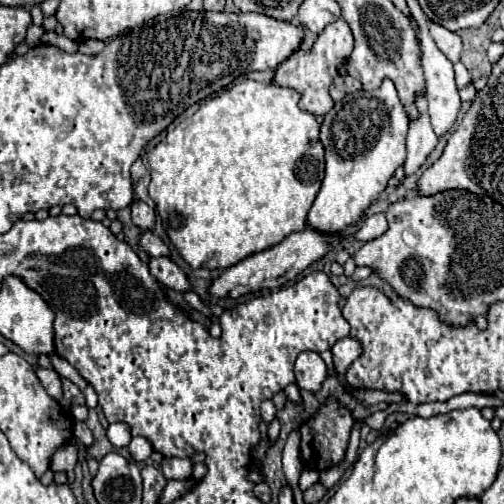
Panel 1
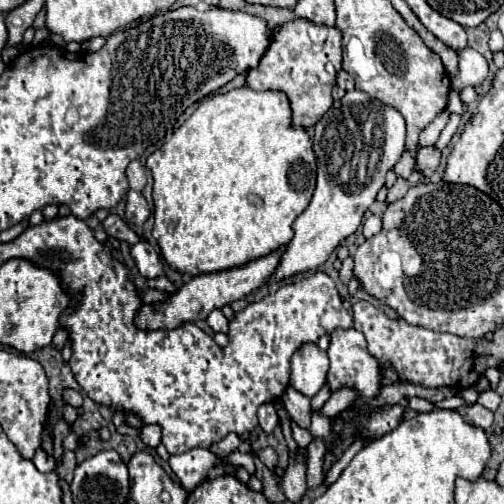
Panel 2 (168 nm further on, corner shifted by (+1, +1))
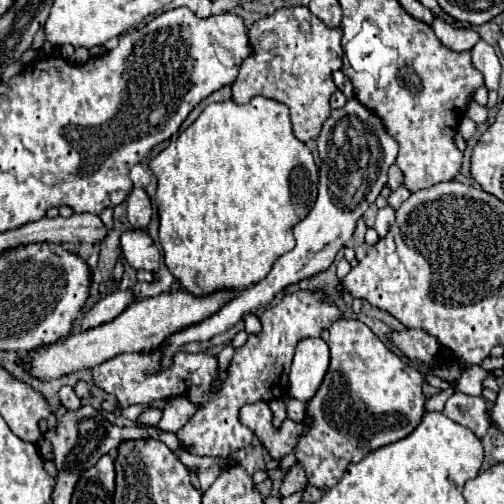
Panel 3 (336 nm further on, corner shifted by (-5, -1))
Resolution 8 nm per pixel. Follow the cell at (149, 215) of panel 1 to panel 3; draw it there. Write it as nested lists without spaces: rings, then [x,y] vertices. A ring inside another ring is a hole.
[[[143,188],[131,190],[127,198],[127,220],[137,230],[145,230],[151,222],[151,200]]]

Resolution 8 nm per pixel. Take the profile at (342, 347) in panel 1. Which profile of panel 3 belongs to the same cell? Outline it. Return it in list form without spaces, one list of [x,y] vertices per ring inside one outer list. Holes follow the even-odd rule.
[[[337,320],[329,328],[329,334],[331,366],[315,398],[307,402],[307,414],[313,416],[311,428],[287,418],[281,430],[275,430],[271,426],[267,402],[243,406],[239,416],[241,424],[249,426],[259,436],[273,458],[281,458],[295,450],[299,464],[307,472],[309,484],[321,490],[335,486],[347,464],[361,462],[369,452],[409,436],[425,412],[425,396],[421,392],[423,374],[393,354],[363,322]]]

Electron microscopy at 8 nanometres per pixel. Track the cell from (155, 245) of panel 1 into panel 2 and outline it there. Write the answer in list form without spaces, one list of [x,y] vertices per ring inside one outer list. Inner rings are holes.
[[[109,214],[101,224],[103,224],[107,236],[113,236],[113,238],[117,238],[117,240],[125,240],[125,242],[129,242],[129,244],[139,242],[139,236],[137,236],[117,214]]]

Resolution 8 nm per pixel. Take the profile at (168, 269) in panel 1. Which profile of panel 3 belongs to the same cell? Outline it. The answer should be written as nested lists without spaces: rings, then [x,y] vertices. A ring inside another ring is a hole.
[[[143,230],[125,232],[121,236],[121,252],[135,270],[147,270],[147,272],[159,270],[161,254],[157,246],[153,244],[151,236]]]

